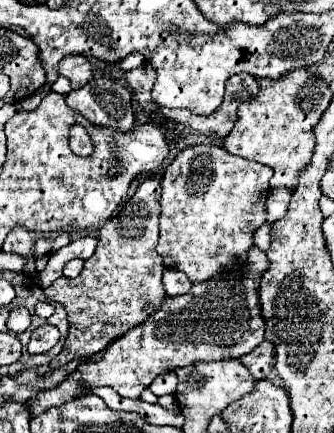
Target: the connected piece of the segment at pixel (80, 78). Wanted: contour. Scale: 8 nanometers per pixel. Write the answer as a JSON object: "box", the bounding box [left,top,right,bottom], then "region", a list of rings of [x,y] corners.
{"box":[58,54,92,88],"region":[[[70,54],[64,56],[58,64],[58,74],[66,76],[68,80],[72,80],[74,88],[80,88],[86,84],[86,80],[92,78],[92,66],[84,56],[78,54]]]}

